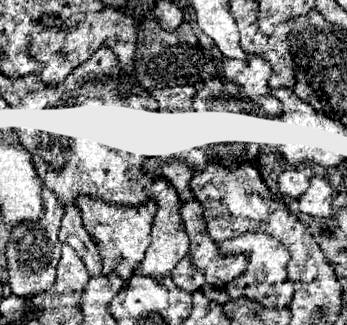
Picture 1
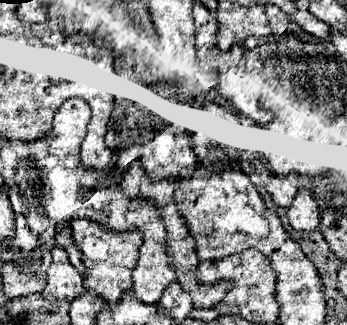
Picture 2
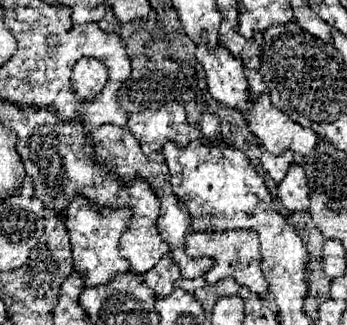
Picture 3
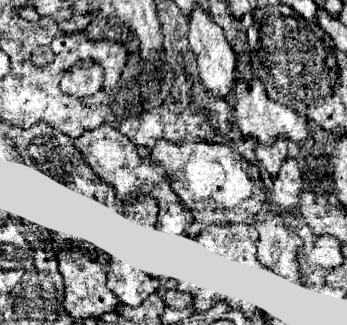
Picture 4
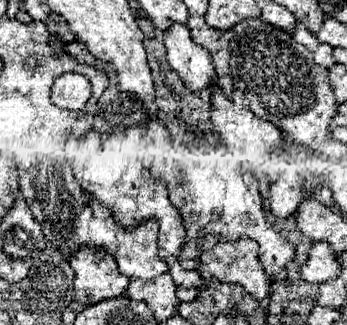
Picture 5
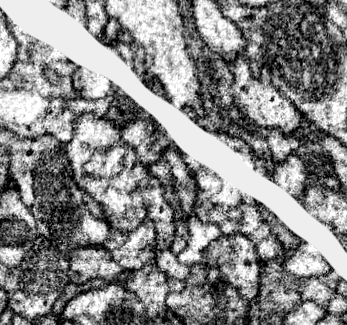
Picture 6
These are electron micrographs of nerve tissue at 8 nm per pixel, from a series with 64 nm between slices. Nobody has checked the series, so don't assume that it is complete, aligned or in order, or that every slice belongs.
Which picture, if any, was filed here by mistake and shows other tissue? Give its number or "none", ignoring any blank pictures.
none

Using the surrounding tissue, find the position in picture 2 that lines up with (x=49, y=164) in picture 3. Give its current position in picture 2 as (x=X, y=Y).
(x=36, y=204)

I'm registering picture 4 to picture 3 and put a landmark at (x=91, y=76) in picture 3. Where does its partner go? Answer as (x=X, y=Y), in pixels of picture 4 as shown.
(x=85, y=80)

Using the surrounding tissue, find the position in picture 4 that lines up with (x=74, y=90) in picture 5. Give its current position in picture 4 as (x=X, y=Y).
(x=86, y=76)

